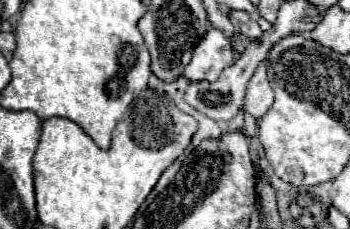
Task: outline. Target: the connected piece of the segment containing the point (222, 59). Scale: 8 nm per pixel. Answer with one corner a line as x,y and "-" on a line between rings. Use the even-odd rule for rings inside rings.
211,28
205,38
195,46
191,62
185,66
183,76
191,82
209,80
215,82
219,74
235,62
235,52
231,42
221,30

